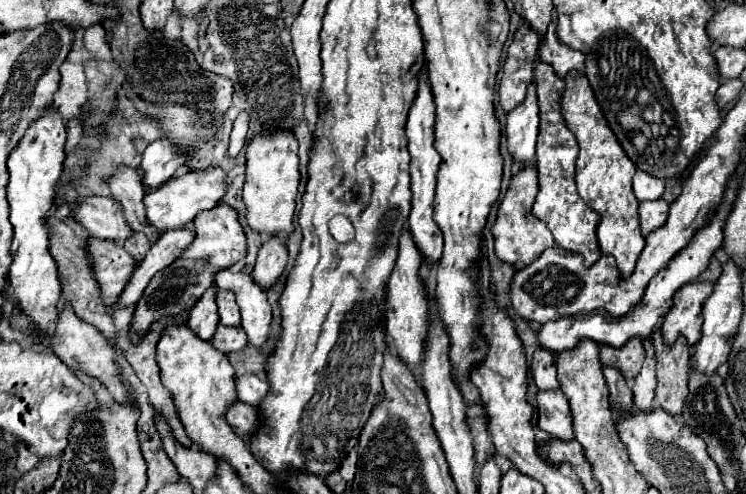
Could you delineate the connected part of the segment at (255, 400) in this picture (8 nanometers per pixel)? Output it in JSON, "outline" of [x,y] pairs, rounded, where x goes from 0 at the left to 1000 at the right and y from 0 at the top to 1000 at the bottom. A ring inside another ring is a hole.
{"outline":[[[323,759],[315,767],[318,808],[339,824],[345,824],[353,812],[353,804],[358,800],[358,787],[361,787],[361,775],[347,759]]]}

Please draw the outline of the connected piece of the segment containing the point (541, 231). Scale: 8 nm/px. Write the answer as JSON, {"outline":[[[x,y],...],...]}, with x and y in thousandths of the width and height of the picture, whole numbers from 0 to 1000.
{"outline":[[[712,326],[712,334],[706,334],[706,342],[696,342],[688,354],[688,362],[682,370],[682,383],[677,391],[677,403],[674,403],[674,411],[669,415],[669,427],[666,427],[666,447],[664,447],[664,460],[661,460],[664,512],[672,528],[677,528],[677,532],[682,532],[693,545],[709,536],[733,500],[741,496],[741,476],[733,464],[733,455],[728,447],[723,447],[720,439],[714,439],[714,431],[712,431],[720,387],[723,387],[723,370],[720,370],[720,350],[717,350],[717,326]]]}

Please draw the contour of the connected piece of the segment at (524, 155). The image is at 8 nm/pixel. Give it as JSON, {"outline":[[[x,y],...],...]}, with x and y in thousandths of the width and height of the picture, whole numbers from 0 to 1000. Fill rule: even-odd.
{"outline":[[[717,164],[706,176],[706,196],[685,229],[680,229],[680,294],[690,326],[704,334],[717,318],[723,269],[723,213],[717,196]]]}

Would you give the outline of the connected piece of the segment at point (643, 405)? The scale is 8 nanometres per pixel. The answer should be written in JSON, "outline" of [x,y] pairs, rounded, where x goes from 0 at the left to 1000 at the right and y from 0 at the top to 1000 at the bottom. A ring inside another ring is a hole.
{"outline":[[[862,686],[865,702],[865,735],[857,751],[857,759],[849,767],[846,787],[849,787],[849,812],[857,832],[870,832],[875,828],[875,808],[878,808],[878,719],[875,719],[875,694],[873,686]]]}

